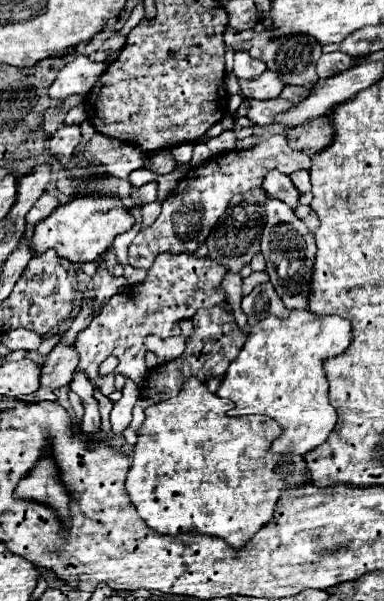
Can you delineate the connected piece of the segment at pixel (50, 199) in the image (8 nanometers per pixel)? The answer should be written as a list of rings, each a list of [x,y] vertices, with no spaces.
[[[44,193],[44,195],[34,203],[34,207],[28,211],[28,215],[26,215],[26,223],[30,223],[30,225],[40,223],[40,221],[46,219],[58,205],[60,205],[60,203],[58,203],[58,199],[56,199],[54,195]]]

